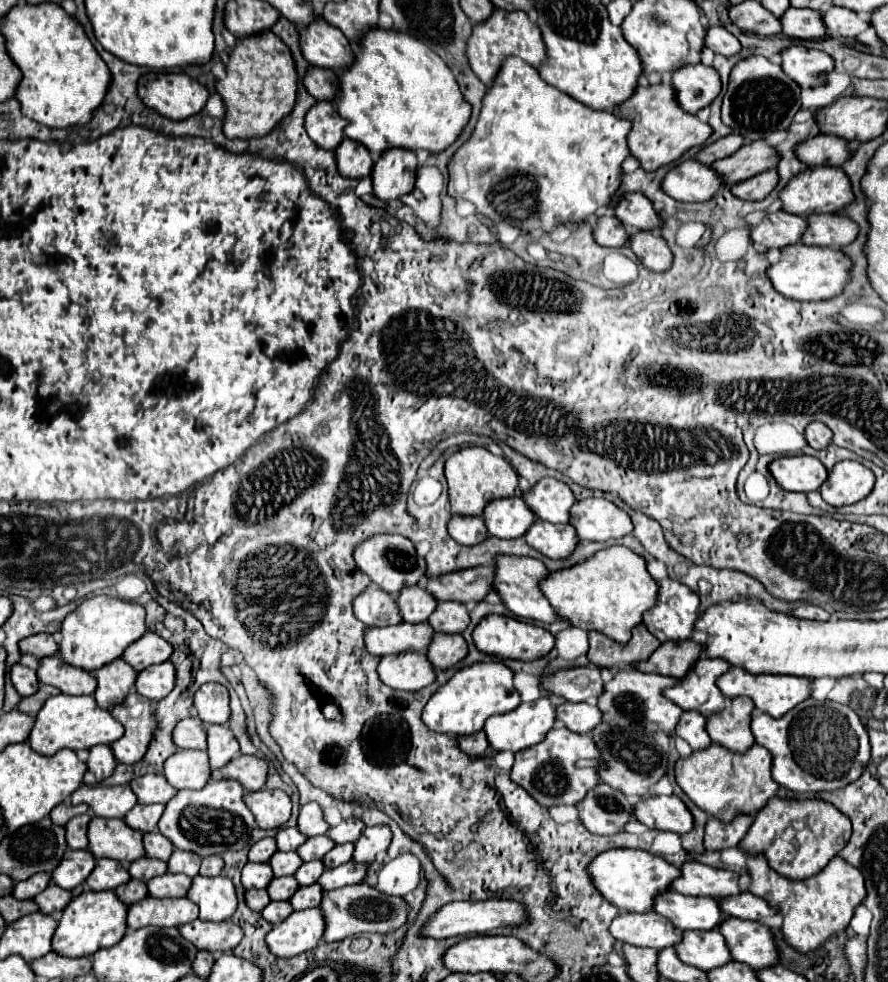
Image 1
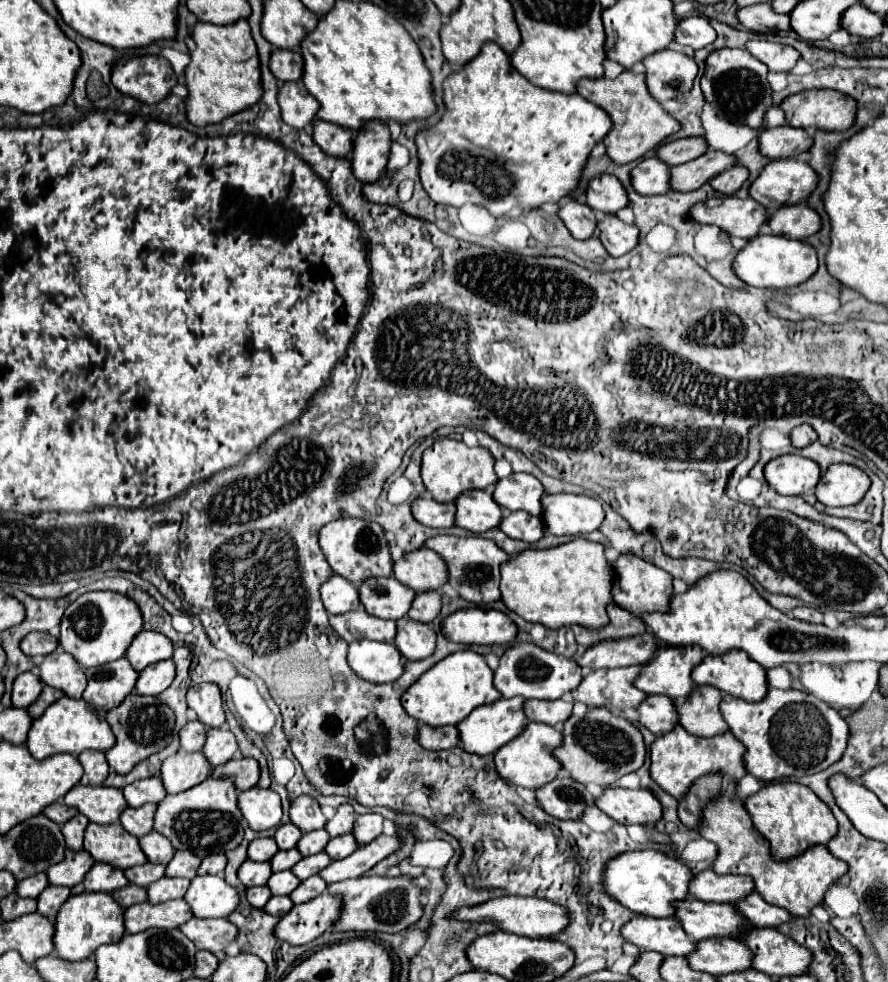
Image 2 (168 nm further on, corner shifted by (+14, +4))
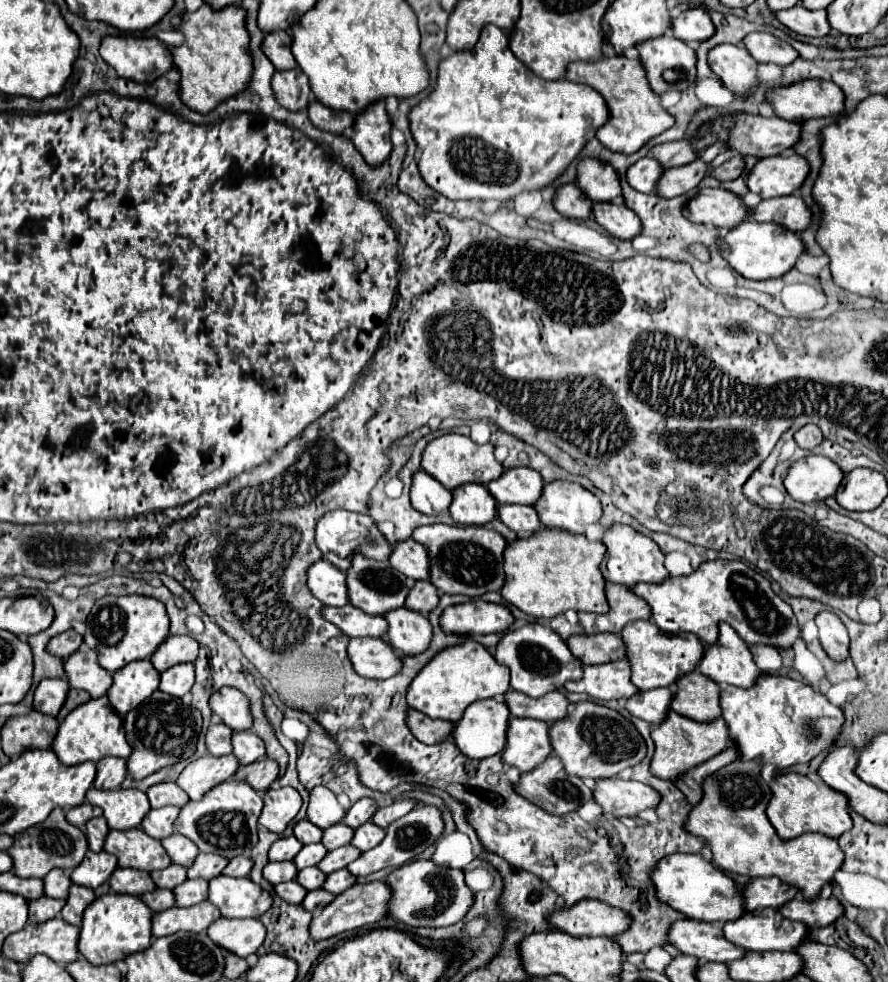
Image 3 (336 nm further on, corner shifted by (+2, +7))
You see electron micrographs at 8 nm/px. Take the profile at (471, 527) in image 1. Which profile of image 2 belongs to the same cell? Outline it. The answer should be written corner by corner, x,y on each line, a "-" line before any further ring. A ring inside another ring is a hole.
428,494
414,500
412,504
414,518
430,528
452,528
456,526
456,504
440,504

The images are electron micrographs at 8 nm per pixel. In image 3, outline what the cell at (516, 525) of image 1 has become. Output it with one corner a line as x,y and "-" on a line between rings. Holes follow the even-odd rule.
466,483
452,491
448,513
460,525
486,525
496,517
496,501
484,485

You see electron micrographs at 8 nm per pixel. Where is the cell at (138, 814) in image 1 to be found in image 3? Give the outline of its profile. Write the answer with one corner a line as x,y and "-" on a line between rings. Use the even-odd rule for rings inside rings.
162,807
162,809
152,809
142,821
142,829
154,837
154,839
166,839
168,835
174,833
174,821
178,817
180,809
178,807

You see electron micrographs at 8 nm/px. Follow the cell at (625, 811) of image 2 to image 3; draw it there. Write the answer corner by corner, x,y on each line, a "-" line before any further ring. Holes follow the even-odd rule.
618,777
596,781
592,795
606,815
618,819
636,817
642,809
652,809
660,803
660,795
652,787
632,779
622,781

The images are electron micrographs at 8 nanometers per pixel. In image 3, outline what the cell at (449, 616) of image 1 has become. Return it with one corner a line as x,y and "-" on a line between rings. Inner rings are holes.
426,579
424,581
414,581
404,607
412,609
412,611
418,611
418,613
430,613
436,605
438,605
436,587
432,587
432,583
426,581

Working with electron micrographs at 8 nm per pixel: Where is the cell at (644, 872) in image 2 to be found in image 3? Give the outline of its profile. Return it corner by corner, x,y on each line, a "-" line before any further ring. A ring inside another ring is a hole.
674,853
664,857
656,865
652,873
652,881
656,885
658,899
668,903
672,909
684,913
690,919
728,923
728,921
740,919
740,915
746,913
742,887
738,887
734,879
730,879
722,869
716,869
702,855

